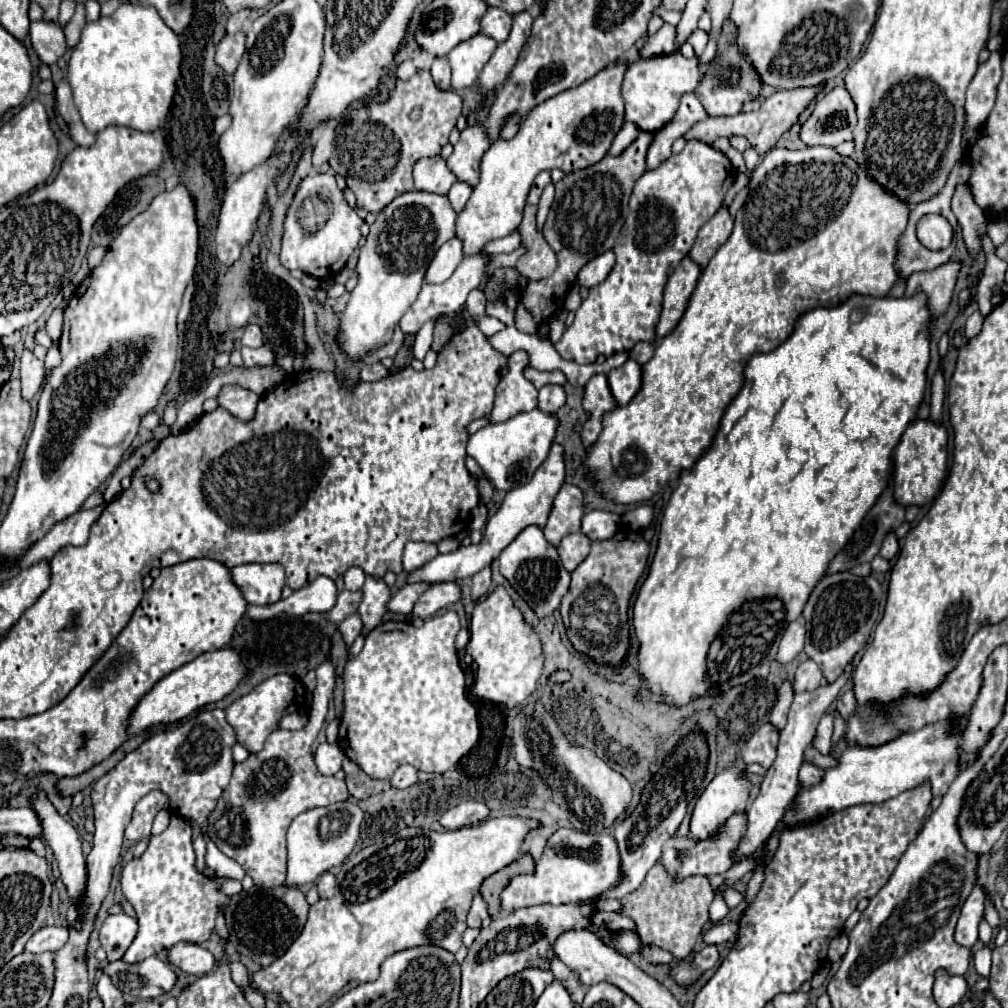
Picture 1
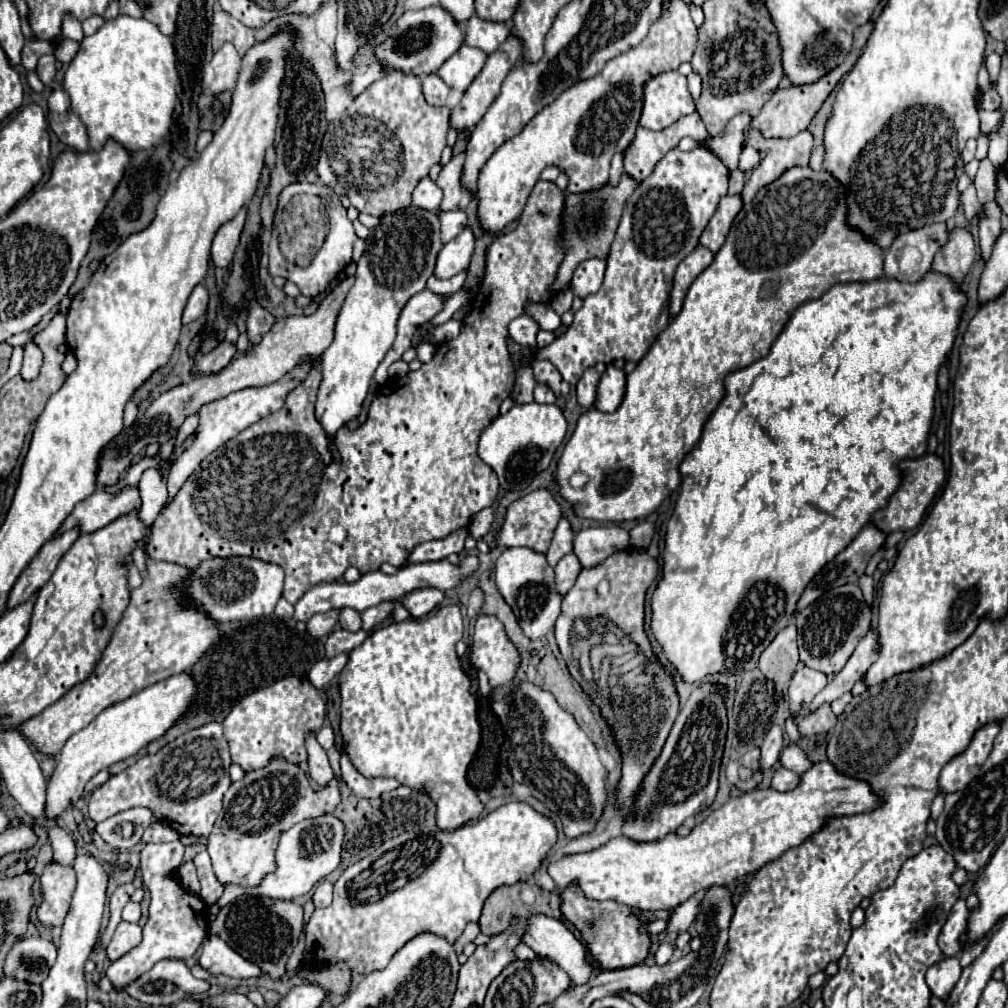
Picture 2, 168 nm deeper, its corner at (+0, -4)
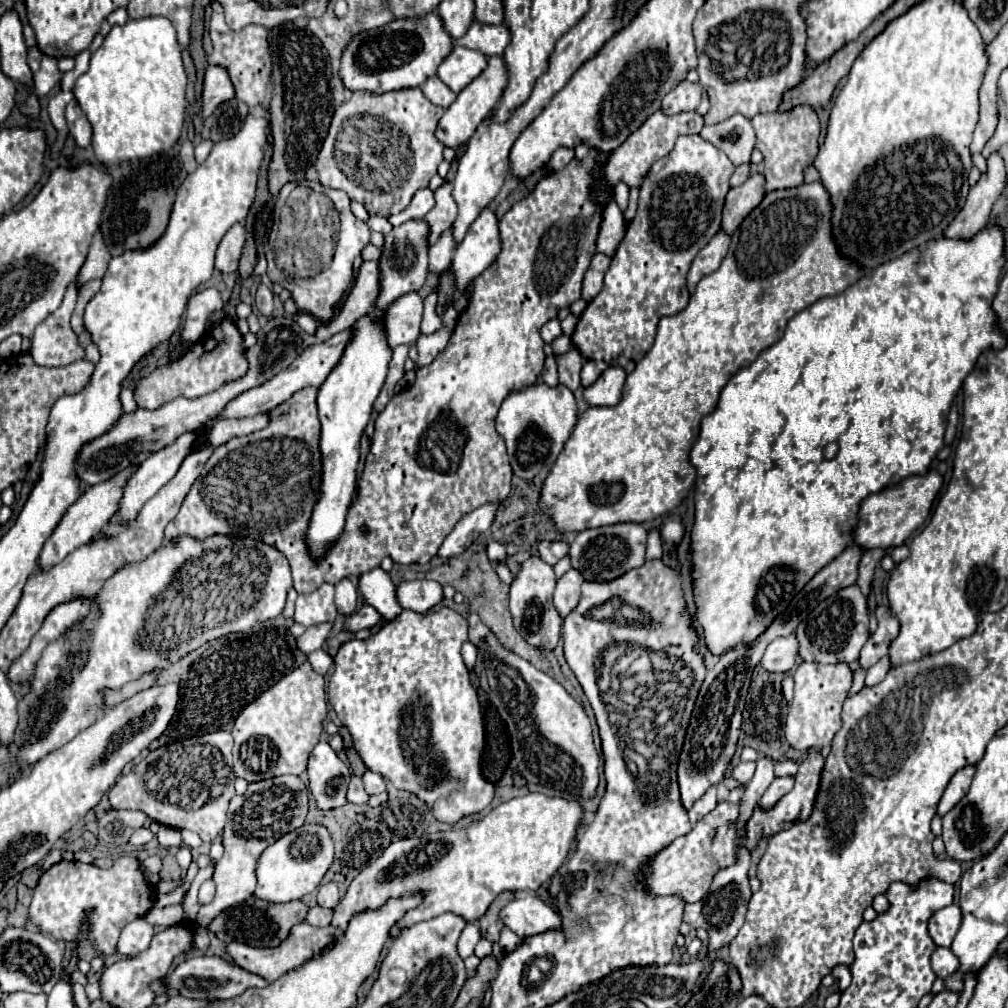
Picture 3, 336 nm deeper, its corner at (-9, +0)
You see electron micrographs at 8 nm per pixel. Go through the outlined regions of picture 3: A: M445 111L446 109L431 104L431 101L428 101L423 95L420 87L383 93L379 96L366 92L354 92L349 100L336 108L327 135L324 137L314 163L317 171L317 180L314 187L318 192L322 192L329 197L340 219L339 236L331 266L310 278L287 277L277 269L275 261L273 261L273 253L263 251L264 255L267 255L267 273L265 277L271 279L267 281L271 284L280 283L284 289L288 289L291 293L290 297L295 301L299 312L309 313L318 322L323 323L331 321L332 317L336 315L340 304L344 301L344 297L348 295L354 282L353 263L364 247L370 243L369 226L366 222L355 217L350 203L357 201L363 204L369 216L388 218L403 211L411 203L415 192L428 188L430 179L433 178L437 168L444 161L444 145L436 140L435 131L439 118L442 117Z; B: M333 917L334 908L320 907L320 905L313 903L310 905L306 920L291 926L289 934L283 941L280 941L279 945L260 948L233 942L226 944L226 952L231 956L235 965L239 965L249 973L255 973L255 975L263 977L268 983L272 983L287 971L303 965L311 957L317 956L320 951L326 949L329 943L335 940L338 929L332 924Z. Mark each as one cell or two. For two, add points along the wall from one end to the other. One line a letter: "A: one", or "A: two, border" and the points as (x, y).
A: two, border (316, 182), (325, 187), (340, 189), (352, 201)
B: two, border (305, 920), (315, 926), (331, 924)

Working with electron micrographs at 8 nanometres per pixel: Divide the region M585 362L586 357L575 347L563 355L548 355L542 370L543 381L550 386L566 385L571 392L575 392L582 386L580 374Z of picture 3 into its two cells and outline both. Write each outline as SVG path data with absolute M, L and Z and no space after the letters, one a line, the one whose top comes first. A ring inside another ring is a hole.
M572 347L563 355L556 355L558 367L559 384L566 385L571 392L575 392L581 384L581 368L586 362L586 357L580 353L579 349Z
M553 354L546 356L542 374L546 385L556 386L559 384L556 356Z

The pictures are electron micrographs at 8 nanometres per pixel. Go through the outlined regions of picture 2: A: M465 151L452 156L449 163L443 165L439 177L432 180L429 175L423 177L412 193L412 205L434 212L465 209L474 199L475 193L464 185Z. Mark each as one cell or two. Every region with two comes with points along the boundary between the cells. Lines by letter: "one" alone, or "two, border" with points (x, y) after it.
A: two, border (435, 180), (442, 192), (441, 202), (437, 208), (438, 211)

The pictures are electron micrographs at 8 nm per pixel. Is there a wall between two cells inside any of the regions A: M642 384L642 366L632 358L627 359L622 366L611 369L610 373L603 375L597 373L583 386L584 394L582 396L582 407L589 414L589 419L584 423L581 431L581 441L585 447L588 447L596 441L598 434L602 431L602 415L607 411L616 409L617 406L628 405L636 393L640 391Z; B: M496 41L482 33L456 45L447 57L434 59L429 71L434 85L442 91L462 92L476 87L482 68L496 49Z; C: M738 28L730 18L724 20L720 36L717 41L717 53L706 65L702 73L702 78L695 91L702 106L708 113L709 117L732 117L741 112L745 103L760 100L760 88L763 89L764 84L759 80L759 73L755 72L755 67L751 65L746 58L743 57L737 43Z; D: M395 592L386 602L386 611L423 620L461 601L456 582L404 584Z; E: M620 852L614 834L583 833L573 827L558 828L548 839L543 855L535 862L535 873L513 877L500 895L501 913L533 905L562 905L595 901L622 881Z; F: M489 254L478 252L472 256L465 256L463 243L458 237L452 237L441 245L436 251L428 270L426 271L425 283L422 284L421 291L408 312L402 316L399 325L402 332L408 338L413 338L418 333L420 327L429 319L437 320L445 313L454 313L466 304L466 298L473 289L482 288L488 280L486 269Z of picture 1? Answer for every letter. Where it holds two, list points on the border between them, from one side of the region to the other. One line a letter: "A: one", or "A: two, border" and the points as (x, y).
A: two, border (607, 376), (609, 391), (617, 405)
B: two, border (447, 57), (450, 67), (450, 86), (452, 88)
C: one
D: two, border (430, 584), (416, 599), (410, 611), (410, 616)
E: one
F: two, border (465, 256), (444, 282), (425, 282)

